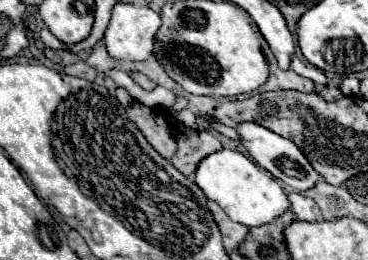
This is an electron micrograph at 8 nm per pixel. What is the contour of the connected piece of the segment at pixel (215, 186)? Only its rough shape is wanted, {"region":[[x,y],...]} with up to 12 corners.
{"region":[[239,151],[199,163],[195,181],[231,221],[271,223],[291,203]]}

